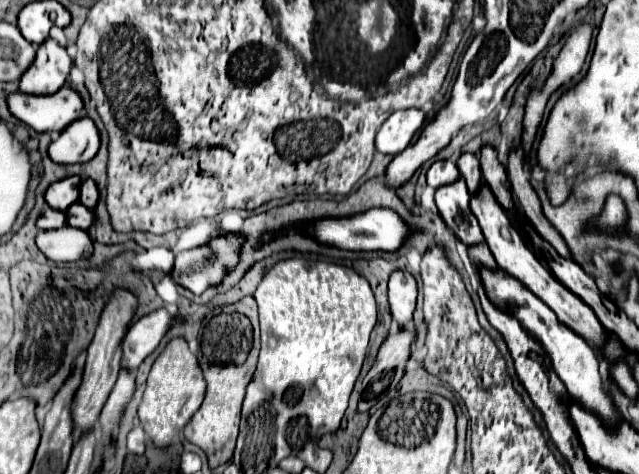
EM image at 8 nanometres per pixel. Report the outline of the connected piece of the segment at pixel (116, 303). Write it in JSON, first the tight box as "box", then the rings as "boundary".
{"box":[74,290,136,442],"boundary":[[[116,290],[114,296],[108,300],[100,324],[96,328],[96,336],[92,344],[88,346],[88,356],[86,356],[86,366],[82,372],[82,384],[78,386],[78,392],[74,396],[74,442],[82,432],[90,432],[94,424],[98,422],[98,416],[112,392],[114,380],[120,370],[120,358],[122,358],[122,338],[124,338],[124,328],[130,322],[130,318],[136,312],[136,298],[128,290]]]}

